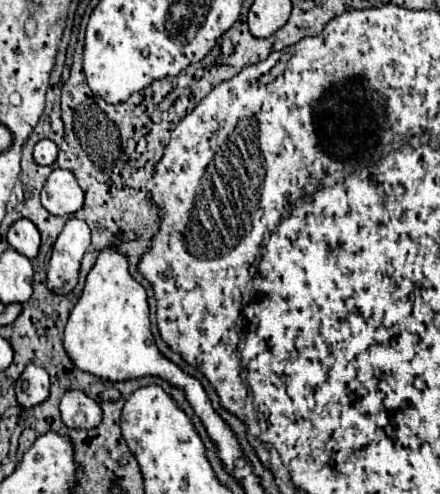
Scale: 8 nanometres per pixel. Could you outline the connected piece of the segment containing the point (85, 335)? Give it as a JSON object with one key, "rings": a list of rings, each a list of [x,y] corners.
{"rings":[[[106,248],[100,252],[94,268],[88,272],[84,292],[78,304],[74,306],[74,310],[70,312],[70,318],[64,330],[64,348],[76,368],[88,374],[94,374],[102,380],[120,382],[120,380],[142,378],[150,374],[150,376],[160,376],[174,388],[180,388],[186,400],[190,402],[190,406],[194,408],[194,414],[204,424],[208,438],[216,446],[216,454],[224,464],[226,472],[228,474],[232,472],[234,460],[242,454],[240,446],[232,430],[212,410],[202,384],[196,378],[184,374],[176,364],[172,364],[158,352],[150,332],[146,290],[130,276],[126,256],[114,252],[112,248]]]}

